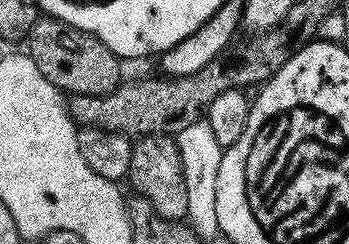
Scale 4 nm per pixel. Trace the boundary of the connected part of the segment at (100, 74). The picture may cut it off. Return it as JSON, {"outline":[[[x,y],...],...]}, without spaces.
{"outline":[[[39,17],[25,38],[26,54],[63,93],[71,95],[110,95],[121,82],[121,60],[97,37],[60,19]]]}

